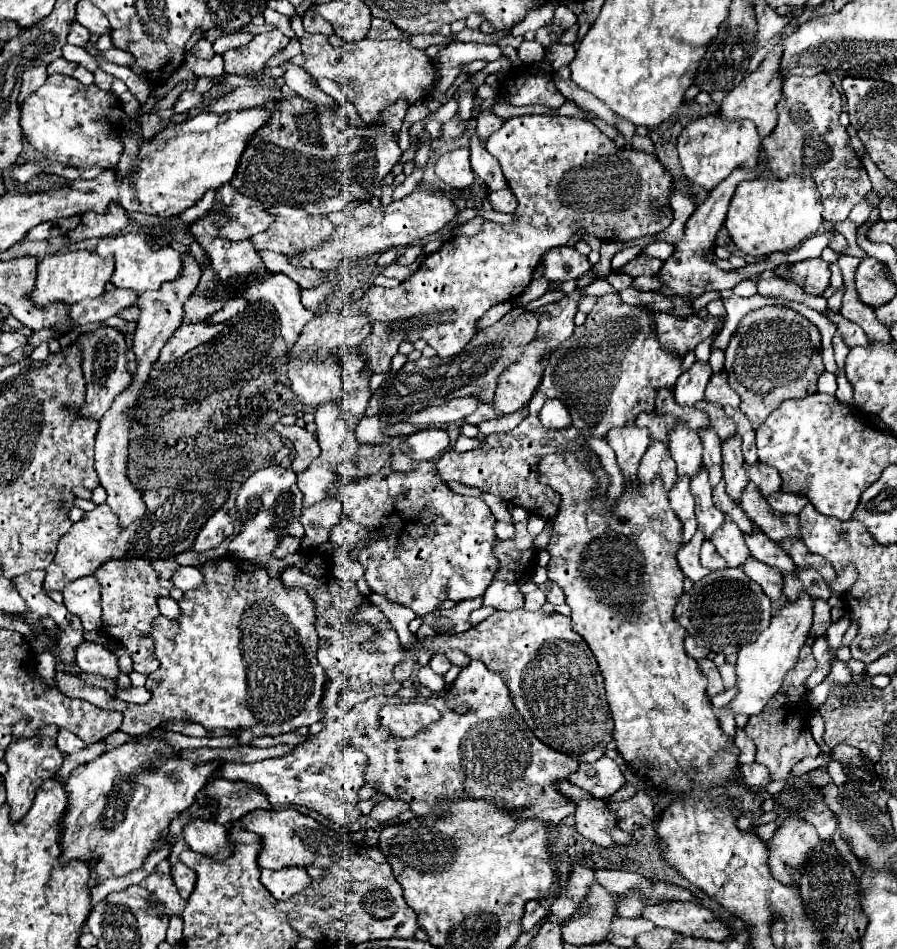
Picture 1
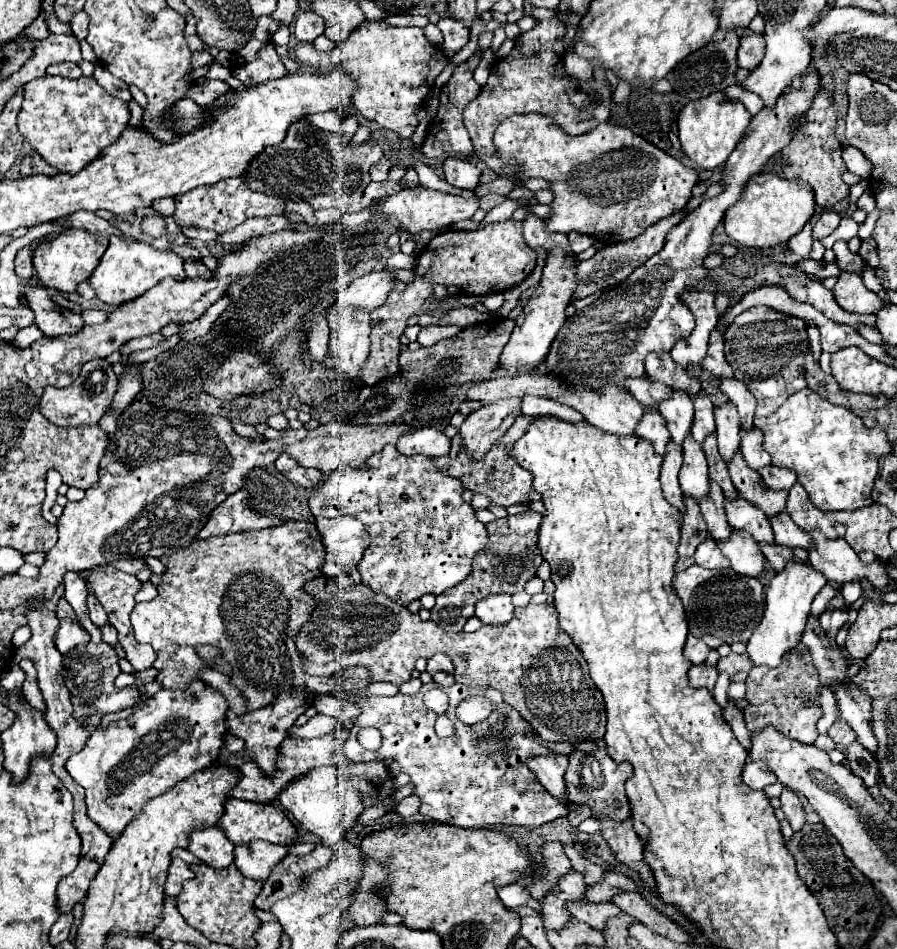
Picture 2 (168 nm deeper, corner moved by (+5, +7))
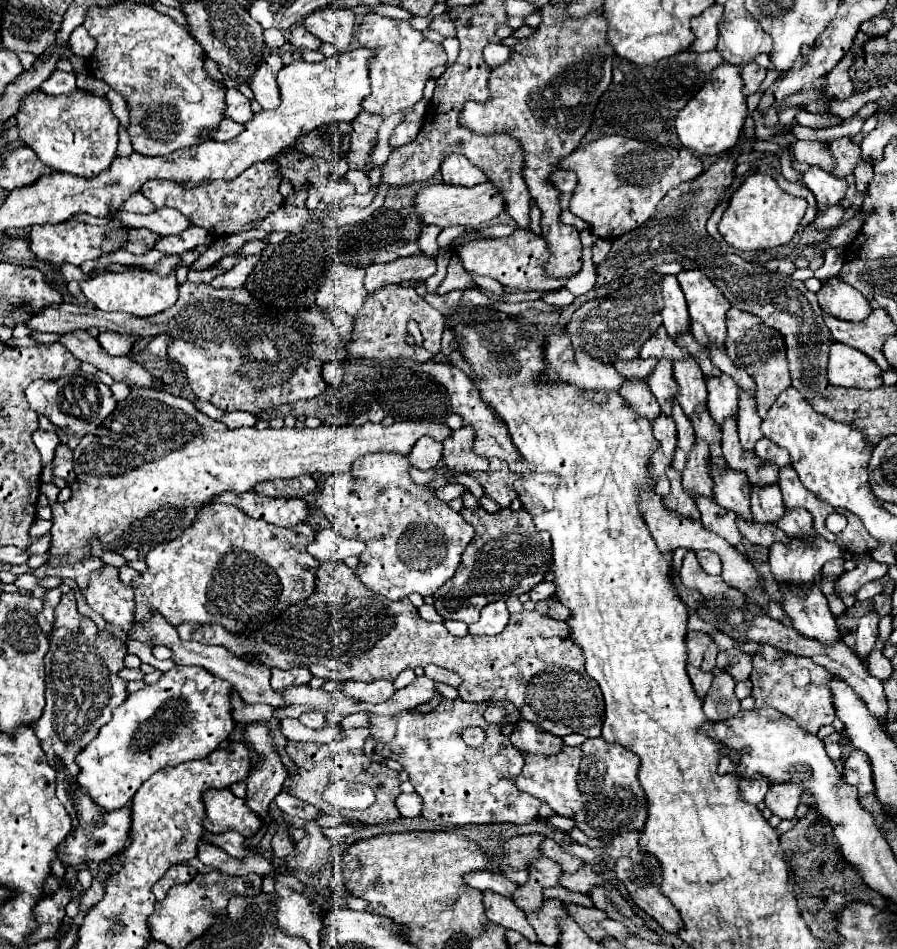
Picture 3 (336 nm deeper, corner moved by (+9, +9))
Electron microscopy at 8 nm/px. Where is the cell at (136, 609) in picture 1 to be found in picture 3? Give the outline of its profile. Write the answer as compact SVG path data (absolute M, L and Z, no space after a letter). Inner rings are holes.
M103 566L91 572L85 598L107 622L121 630L129 630L129 622L135 618L135 596L133 588L119 580L117 568Z

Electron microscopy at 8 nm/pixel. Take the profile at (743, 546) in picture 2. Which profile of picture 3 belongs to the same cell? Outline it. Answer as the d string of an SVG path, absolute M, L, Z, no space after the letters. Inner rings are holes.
M707 496L697 498L697 508L701 512L701 522L707 530L719 534L729 544L739 544L741 542L741 532L735 526L735 518L737 518L735 512L717 506L715 500L707 498Z

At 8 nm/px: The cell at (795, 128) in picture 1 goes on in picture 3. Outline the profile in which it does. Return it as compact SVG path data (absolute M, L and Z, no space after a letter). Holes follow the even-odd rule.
M811 166L803 176L803 184L815 194L817 200L817 214L823 214L827 208L839 204L845 198L847 192L847 182L833 178L819 166Z

